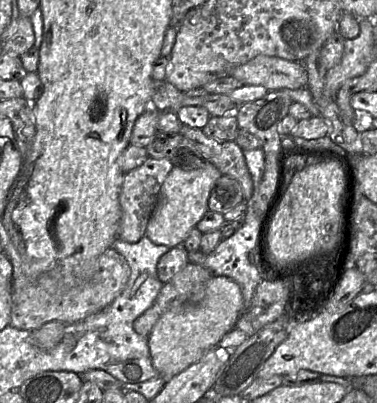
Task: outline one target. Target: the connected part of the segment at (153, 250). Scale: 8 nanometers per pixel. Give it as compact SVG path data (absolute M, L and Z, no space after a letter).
M146 235L135 243L125 242L118 237L114 240L111 248L120 253L127 261L130 268L128 281L115 298L115 300L105 310L92 315L75 324L67 324L61 342L50 350L40 350L36 352L36 358L40 359L40 364L36 370L45 371L69 371L82 375L90 370L104 370L123 384L141 383L159 376L152 364L152 359L148 346L148 336L141 336L134 330L134 321L149 309L156 300L163 283L157 276L157 263L162 255L170 248L165 245L154 244Z

